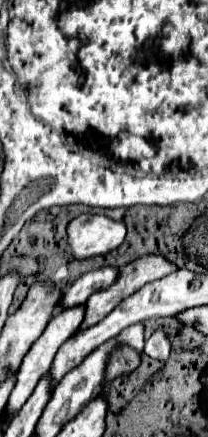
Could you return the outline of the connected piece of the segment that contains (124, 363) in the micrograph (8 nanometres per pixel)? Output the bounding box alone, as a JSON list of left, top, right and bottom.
[105,348,139,384]

